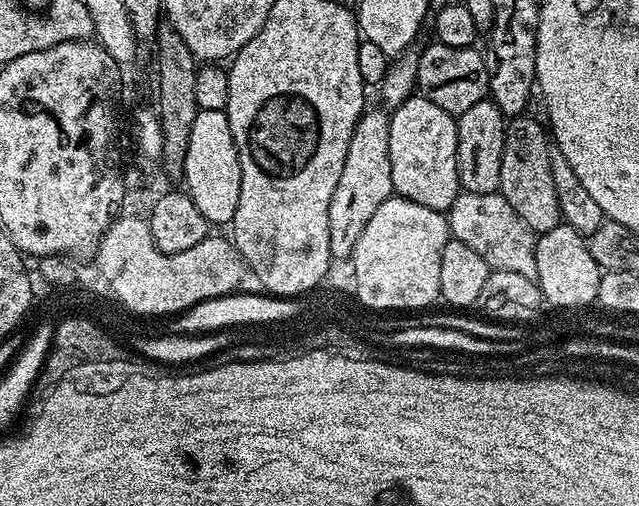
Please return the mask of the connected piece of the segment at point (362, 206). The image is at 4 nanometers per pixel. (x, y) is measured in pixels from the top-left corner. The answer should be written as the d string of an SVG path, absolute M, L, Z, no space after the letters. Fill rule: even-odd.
M365 110L356 123L356 132L350 137L350 149L346 149L346 165L342 165L342 177L338 177L338 185L334 189L334 197L330 197L330 253L333 260L351 260L354 245L358 245L358 237L362 237L362 229L366 229L366 221L374 217L374 209L382 205L382 201L393 198L392 178L390 177L390 133L388 132L389 112Z

